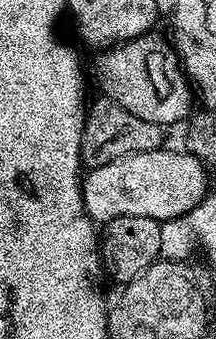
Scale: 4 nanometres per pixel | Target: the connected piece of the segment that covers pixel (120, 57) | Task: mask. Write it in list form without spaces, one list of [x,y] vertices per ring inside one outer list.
[[[149,32],[119,46],[101,49],[97,54],[100,54],[96,58],[99,93],[126,108],[126,112],[134,112],[141,120],[165,128],[171,128],[191,112],[194,90],[176,55],[176,47],[167,37],[159,38],[156,32]]]

